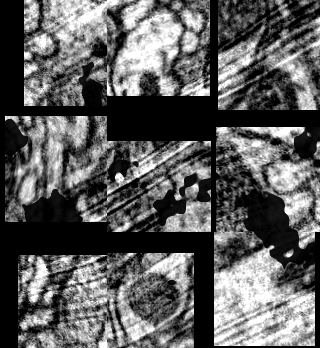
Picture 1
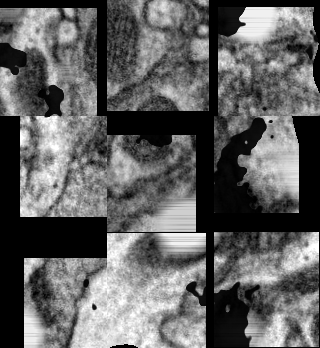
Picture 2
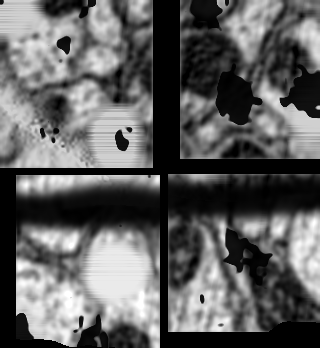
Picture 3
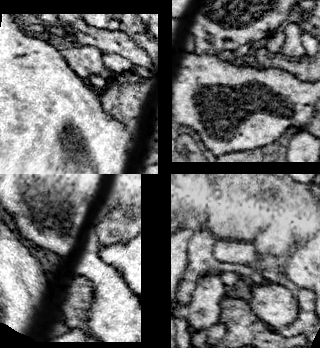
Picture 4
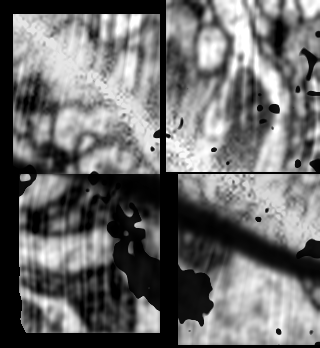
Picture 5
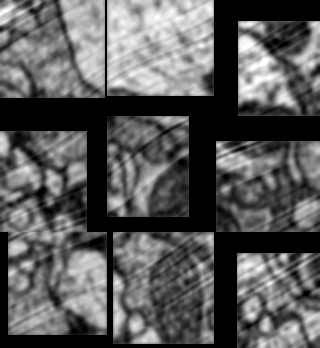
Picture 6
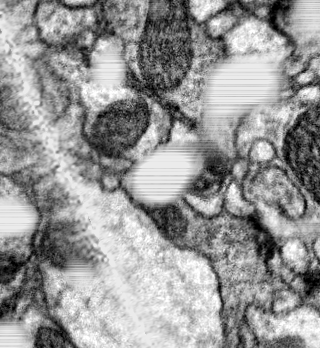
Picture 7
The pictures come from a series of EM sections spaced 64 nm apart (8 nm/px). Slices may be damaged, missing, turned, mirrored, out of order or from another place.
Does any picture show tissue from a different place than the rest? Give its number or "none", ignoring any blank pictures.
3

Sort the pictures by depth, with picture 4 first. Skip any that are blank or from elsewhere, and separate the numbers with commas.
4, 5, 2, 1, 6, 7

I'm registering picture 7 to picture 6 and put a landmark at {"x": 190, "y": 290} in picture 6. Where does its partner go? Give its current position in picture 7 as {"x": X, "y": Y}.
{"x": 152, "y": 48}

